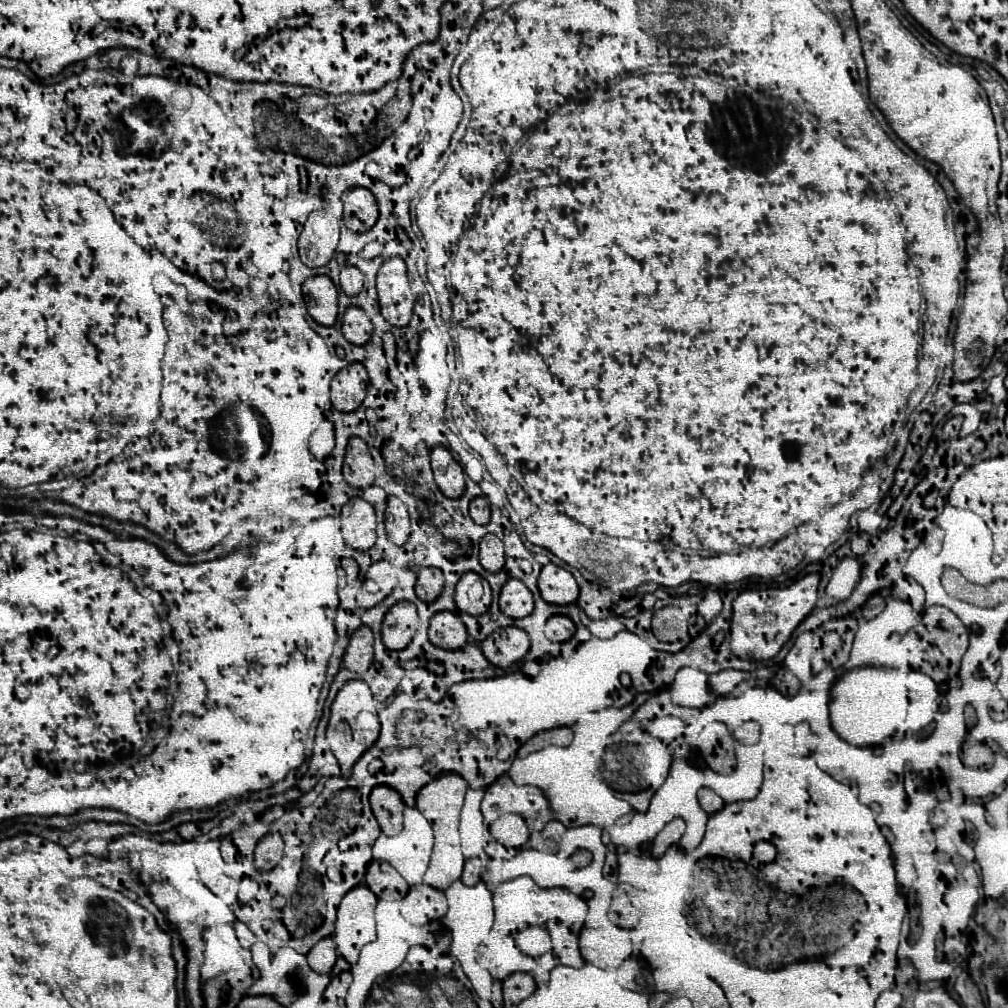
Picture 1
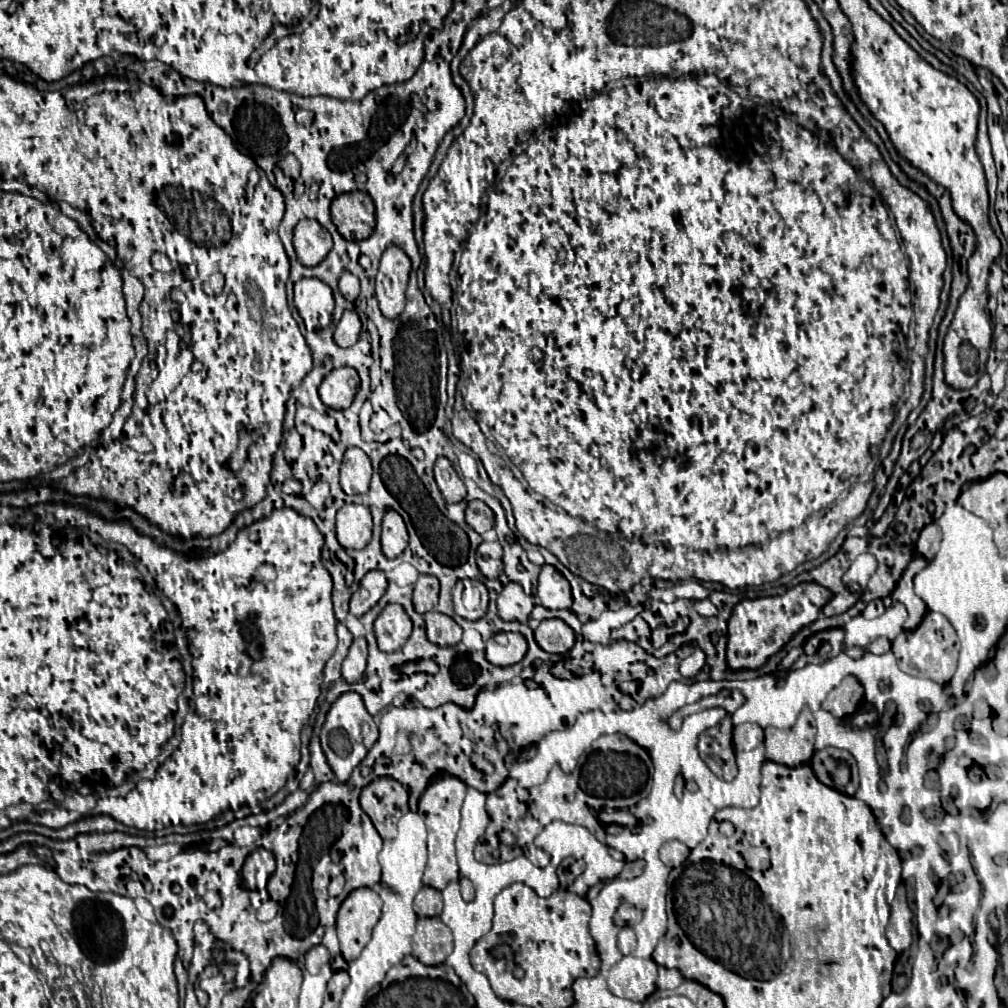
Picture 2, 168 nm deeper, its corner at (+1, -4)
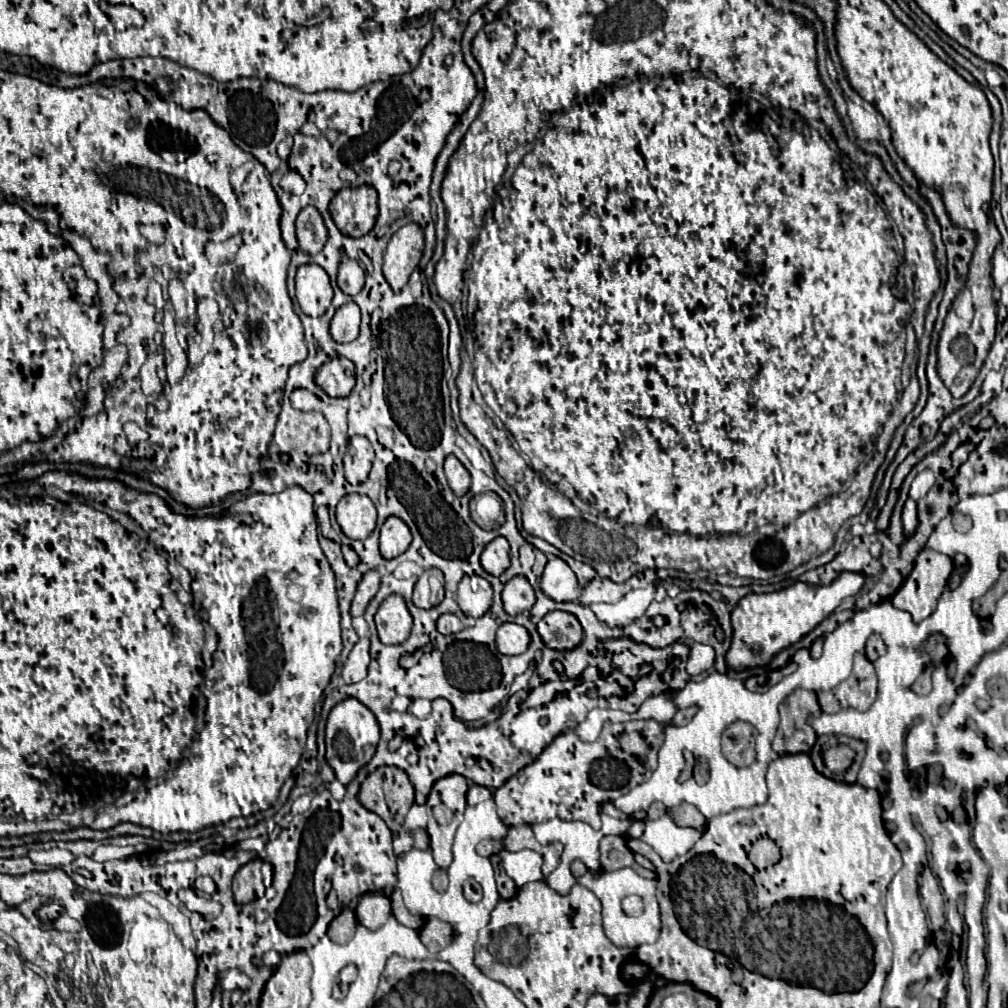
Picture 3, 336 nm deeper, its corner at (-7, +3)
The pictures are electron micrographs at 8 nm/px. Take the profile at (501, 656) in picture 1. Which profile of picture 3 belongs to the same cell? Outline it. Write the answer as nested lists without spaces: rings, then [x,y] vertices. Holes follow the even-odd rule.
[[[504,622],[496,632],[496,646],[502,654],[514,656],[522,654],[530,644],[530,634],[524,626],[514,622]]]

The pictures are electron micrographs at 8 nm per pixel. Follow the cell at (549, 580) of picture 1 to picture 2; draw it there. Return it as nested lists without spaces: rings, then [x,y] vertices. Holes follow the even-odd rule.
[[[544,565],[538,577],[536,595],[546,609],[568,609],[572,605],[572,591],[568,579],[552,565]]]

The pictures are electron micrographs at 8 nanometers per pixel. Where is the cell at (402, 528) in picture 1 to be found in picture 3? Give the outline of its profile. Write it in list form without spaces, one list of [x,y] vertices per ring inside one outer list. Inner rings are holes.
[[[388,518],[380,528],[380,554],[386,560],[400,556],[412,542],[408,526],[400,518]]]

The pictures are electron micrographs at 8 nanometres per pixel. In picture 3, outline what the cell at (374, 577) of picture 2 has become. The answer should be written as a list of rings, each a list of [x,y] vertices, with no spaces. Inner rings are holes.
[[[368,570],[362,576],[362,580],[358,584],[358,590],[354,594],[354,600],[352,600],[352,606],[350,606],[352,618],[364,614],[368,602],[374,598],[374,594],[378,592],[378,588],[380,588],[380,574],[376,570]]]

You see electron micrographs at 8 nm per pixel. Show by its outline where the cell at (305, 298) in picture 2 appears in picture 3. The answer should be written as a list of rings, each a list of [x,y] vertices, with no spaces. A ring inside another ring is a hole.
[[[304,264],[296,272],[296,300],[304,314],[316,318],[326,312],[332,302],[332,286],[328,274],[316,264]]]

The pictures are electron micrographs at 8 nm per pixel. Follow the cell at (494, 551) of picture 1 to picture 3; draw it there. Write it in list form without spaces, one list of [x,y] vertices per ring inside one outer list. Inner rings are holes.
[[[498,536],[494,538],[482,552],[480,556],[480,564],[482,568],[492,574],[492,576],[500,576],[508,566],[510,566],[510,552],[508,552],[508,540]]]

